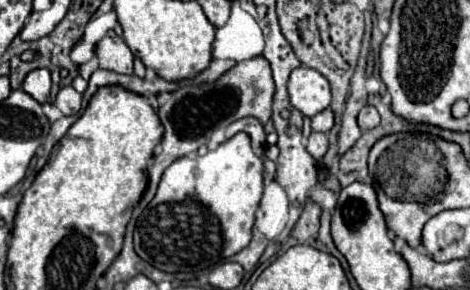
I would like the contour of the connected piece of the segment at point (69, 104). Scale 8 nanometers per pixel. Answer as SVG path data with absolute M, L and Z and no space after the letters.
M66 85L66 87L60 89L60 93L56 97L56 107L64 115L76 115L82 107L82 95L78 91L74 91L72 85Z

